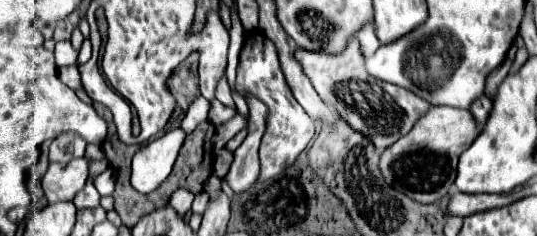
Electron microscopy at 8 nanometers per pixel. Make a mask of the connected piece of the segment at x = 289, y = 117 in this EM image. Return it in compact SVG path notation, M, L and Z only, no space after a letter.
M252 31L246 35L244 47L240 51L240 65L238 65L238 77L236 77L236 89L238 93L252 93L256 95L266 107L268 107L268 125L266 133L262 137L260 145L260 179L266 181L274 175L282 173L288 163L294 163L296 157L306 149L310 139L314 137L314 121L306 115L306 111L298 105L294 99L284 73L280 69L276 47L270 39L266 39L260 31Z

